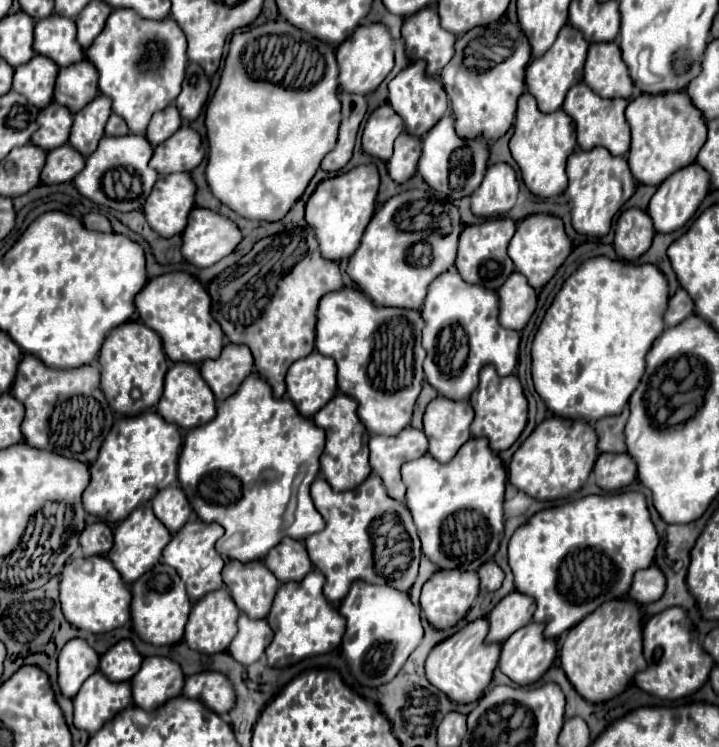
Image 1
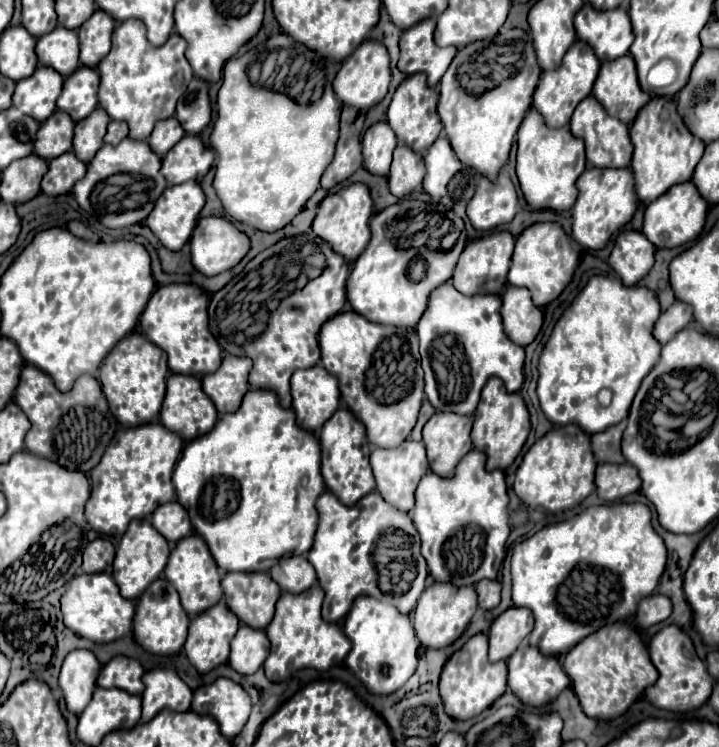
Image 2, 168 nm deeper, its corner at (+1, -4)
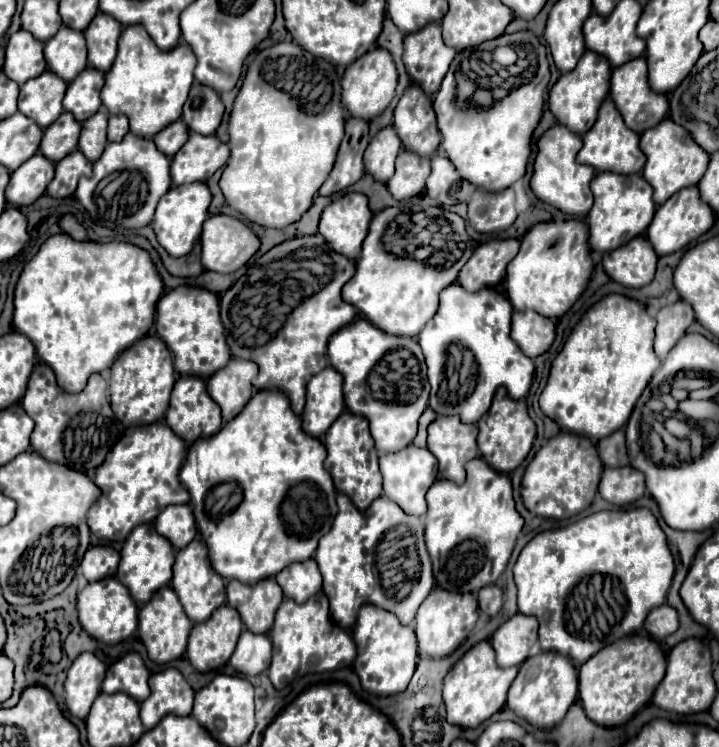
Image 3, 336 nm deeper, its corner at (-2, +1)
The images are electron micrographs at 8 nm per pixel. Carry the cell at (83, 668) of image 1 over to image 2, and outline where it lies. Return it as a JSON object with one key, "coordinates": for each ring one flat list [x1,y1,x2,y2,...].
{"coordinates":[[75,649,65,657,59,675,59,685,65,695,67,709,73,715,79,715,87,707,87,701,91,701,99,669,101,663,87,649]]}

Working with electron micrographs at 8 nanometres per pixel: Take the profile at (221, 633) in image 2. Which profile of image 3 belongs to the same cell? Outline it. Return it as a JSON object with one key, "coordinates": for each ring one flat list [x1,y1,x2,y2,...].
{"coordinates":[[222,606,200,624,194,624,188,638,188,660,198,672,210,672,224,666,242,632,242,618,238,610]]}

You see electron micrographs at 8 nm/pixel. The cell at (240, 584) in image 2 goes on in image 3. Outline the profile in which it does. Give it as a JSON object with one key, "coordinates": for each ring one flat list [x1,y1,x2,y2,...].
{"coordinates":[[274,578,260,580,254,586,238,580,228,582,228,604,238,608,244,626,254,634,266,634,272,628,274,612,282,598,282,588]]}

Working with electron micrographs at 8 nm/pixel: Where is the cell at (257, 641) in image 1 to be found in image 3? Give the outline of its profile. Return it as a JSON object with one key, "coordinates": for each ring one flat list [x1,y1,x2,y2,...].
{"coordinates":[[244,630,238,646,230,658,230,664,246,674,260,674,270,666,270,656,272,656,272,644,266,634,254,634,250,630]]}

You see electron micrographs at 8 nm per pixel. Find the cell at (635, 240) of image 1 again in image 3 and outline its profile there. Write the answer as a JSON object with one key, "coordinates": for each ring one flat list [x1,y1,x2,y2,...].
{"coordinates":[[644,236,632,238,628,244,604,254,602,264,610,278,628,288,642,288,652,282,658,254]]}

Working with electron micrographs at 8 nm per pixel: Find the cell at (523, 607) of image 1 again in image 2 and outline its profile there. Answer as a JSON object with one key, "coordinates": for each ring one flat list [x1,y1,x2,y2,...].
{"coordinates":[[511,607,501,613,489,629,489,661,507,661,515,649,525,641,533,629,533,615,529,609]]}

